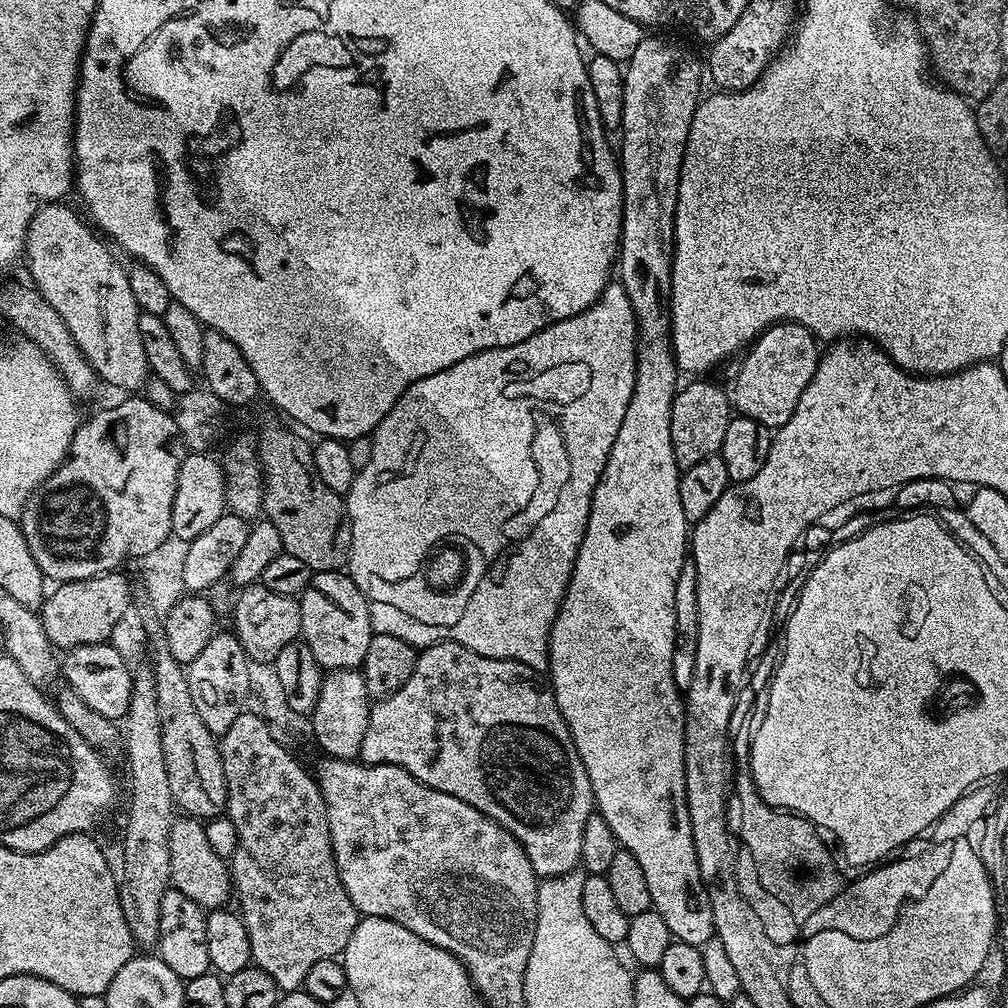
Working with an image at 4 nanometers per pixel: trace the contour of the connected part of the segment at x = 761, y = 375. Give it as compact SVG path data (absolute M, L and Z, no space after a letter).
M781 322L773 324L771 328L760 333L747 352L748 357L741 362L740 373L736 376L735 411L739 415L750 417L762 426L775 430L790 422L790 414L794 414L794 406L798 406L798 398L802 398L802 390L806 390L810 378L814 378L814 370L822 355L821 345L806 326Z

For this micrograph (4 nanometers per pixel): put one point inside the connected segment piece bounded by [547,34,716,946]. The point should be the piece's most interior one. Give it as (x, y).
(610, 652)

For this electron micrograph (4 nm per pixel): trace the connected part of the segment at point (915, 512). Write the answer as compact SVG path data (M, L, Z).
M956 476L917 477L914 480L896 480L896 484L884 484L884 488L868 488L865 492L852 492L852 496L844 496L844 500L836 500L832 508L824 508L824 512L816 512L800 532L796 532L796 540L789 544L789 553L784 552L784 560L780 560L780 572L787 569L794 572L797 580L792 588L782 592L782 604L770 602L760 608L760 617L766 622L772 620L777 626L790 623L803 600L804 590L809 580L819 571L821 564L828 556L855 543L860 537L867 536L877 528L885 528L891 524L900 524L908 520L932 520L936 527L944 532L952 543L959 547L964 544L964 530L977 531L978 524L972 516L974 498L987 490L988 486L980 484L980 480L956 480Z

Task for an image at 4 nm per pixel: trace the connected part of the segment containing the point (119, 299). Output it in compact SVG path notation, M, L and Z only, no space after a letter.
M45 204L30 222L24 239L24 256L32 275L31 283L40 297L58 310L62 322L66 322L66 330L70 330L70 338L74 338L97 377L103 383L105 380L121 388L124 394L139 393L150 373L142 338L138 338L141 310L130 290L128 268L116 261L117 253L85 223L81 213L66 205Z

